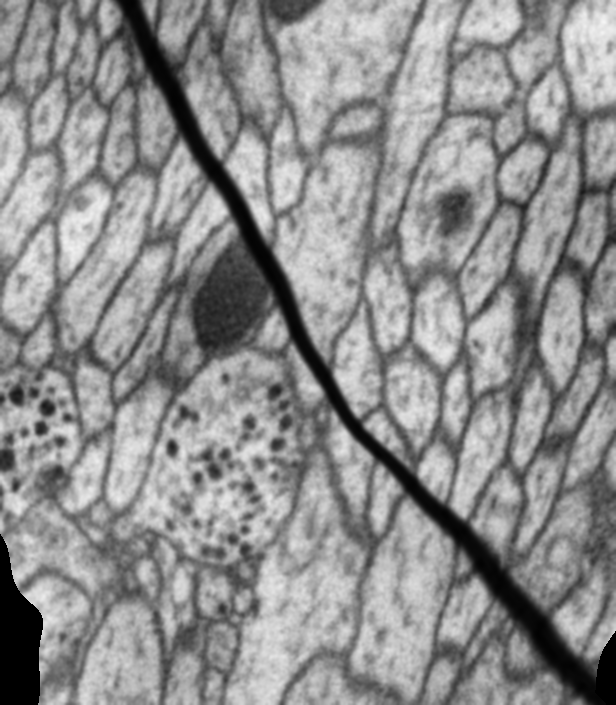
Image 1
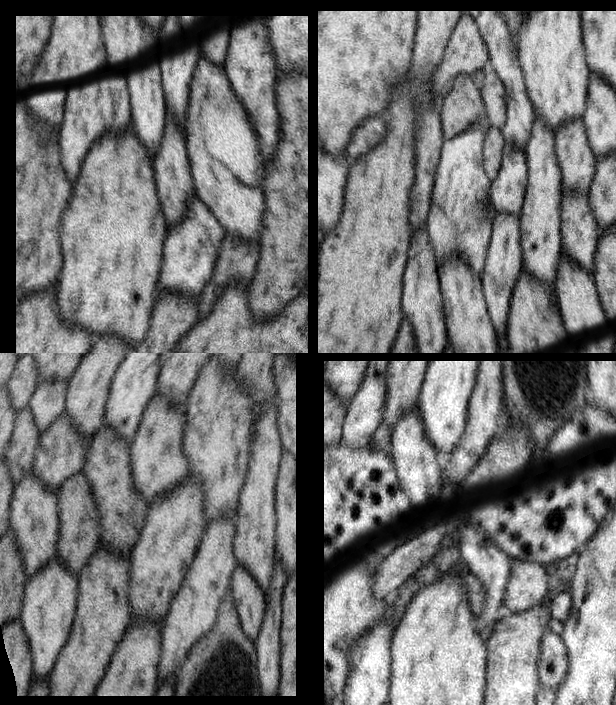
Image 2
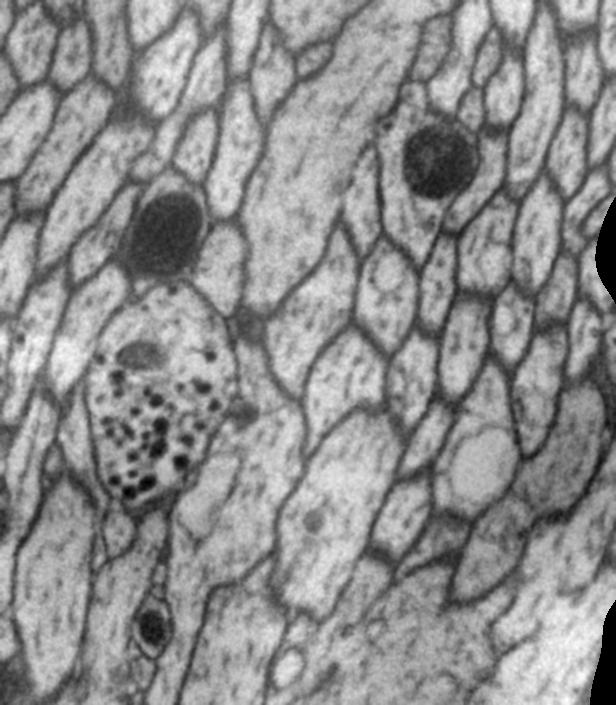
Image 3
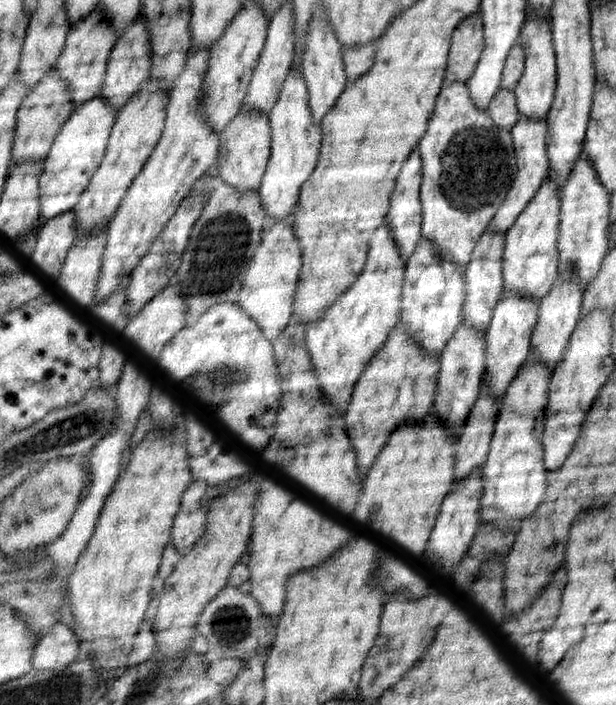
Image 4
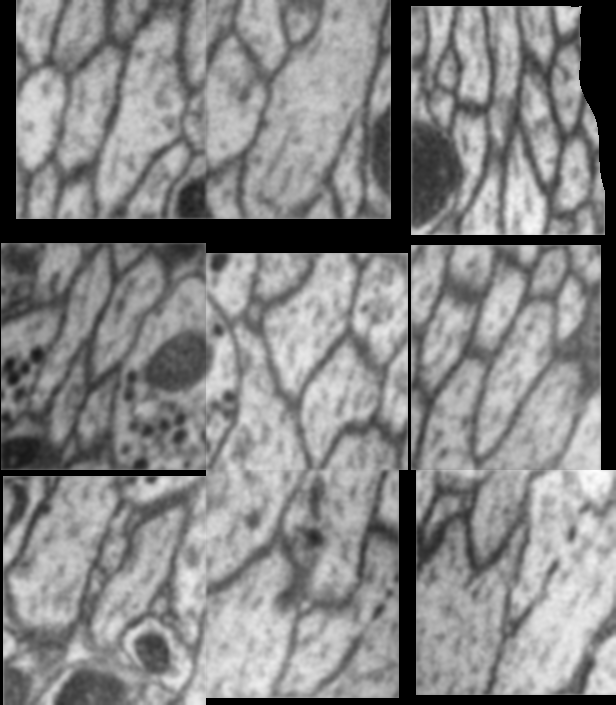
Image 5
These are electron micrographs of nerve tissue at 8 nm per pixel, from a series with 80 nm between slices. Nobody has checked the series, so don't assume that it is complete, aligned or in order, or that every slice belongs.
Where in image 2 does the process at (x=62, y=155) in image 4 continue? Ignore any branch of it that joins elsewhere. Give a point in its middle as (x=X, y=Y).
(x=51, y=600)

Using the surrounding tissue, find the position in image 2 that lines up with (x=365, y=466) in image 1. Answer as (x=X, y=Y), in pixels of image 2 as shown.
(x=53, y=131)

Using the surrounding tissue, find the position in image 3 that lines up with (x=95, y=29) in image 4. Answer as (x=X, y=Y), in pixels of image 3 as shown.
(x=47, y=2)

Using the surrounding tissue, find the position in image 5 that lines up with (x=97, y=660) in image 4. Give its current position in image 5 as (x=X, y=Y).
(x=35, y=660)

